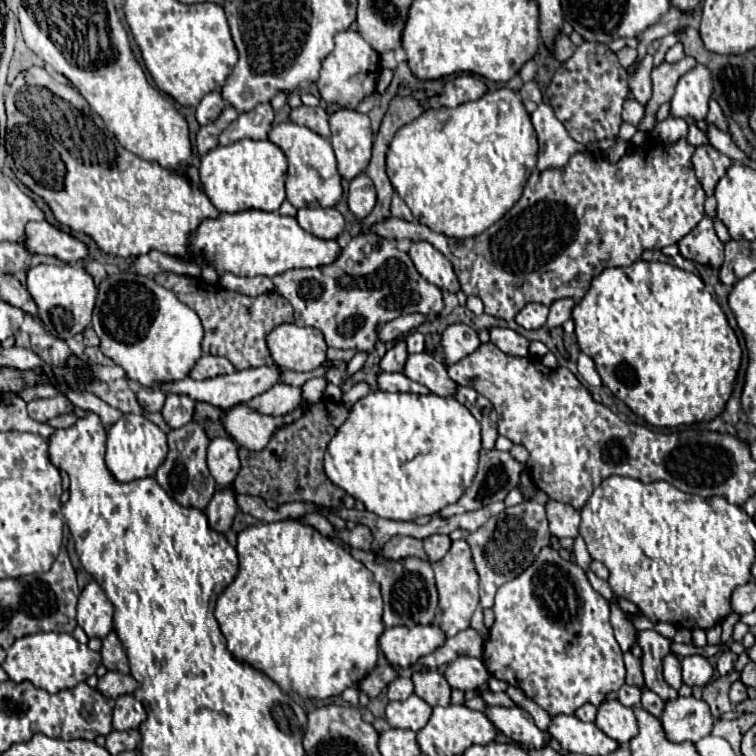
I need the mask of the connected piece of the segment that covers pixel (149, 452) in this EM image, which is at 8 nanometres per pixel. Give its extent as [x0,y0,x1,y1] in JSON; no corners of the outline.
[106,414,166,482]

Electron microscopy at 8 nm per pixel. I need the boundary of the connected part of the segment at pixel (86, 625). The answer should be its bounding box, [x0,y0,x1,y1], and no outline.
[78,582,114,638]

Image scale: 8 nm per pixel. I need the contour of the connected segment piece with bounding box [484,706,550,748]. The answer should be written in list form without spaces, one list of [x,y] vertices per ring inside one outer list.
[[[486,706],[486,718],[508,738],[526,746],[526,748],[542,748],[548,744],[550,734],[536,728],[532,716],[522,708],[502,708],[502,706]]]

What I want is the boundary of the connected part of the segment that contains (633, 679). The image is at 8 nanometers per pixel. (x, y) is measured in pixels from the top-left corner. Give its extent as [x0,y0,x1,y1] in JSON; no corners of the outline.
[624,652,644,688]

